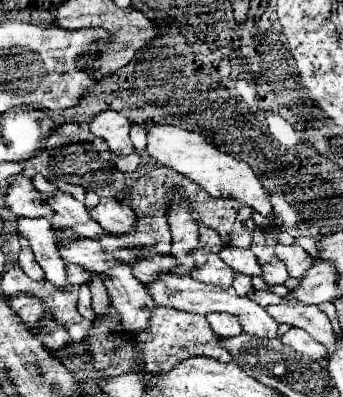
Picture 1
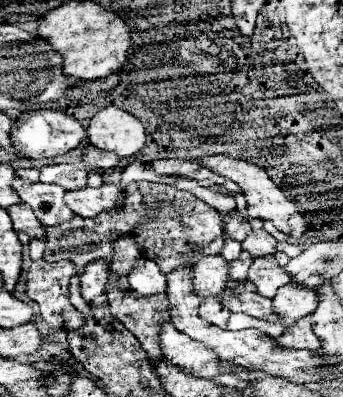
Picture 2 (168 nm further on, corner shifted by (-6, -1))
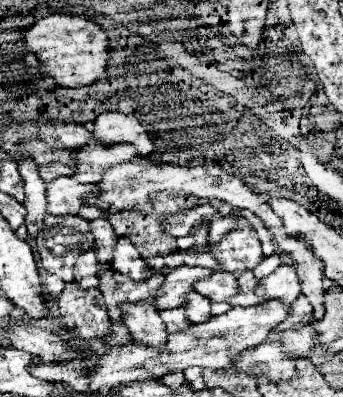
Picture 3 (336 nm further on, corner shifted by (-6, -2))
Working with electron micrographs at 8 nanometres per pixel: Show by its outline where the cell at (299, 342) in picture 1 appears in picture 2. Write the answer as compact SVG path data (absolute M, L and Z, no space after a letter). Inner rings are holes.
M310 316L288 326L286 332L278 338L278 342L280 342L280 346L286 346L286 348L308 348L308 350L316 350L316 352L322 346L322 340L314 334L314 324L312 324Z

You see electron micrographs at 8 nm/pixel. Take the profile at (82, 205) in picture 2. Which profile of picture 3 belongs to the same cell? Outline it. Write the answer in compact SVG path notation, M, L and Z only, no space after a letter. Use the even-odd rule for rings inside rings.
M58 177L46 185L48 213L50 215L76 215L82 207L80 197L88 191L94 191L94 185L76 183L72 177Z

